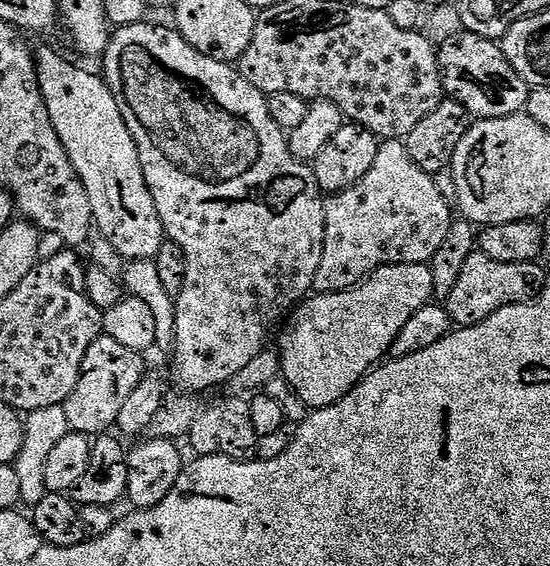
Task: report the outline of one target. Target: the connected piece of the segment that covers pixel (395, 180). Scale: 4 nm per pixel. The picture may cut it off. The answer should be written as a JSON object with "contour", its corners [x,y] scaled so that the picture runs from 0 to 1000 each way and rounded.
{"contour":[[[729,272],[729,277],[722,283],[724,297],[700,297],[695,295],[691,300],[680,300],[665,307],[664,313],[655,318],[644,332],[629,332],[627,337],[616,339],[596,348],[595,353],[595,373],[591,376],[591,420],[593,426],[605,428],[605,424],[629,424],[635,431],[680,431],[685,436],[685,447],[680,449],[678,459],[680,468],[685,470],[705,470],[711,466],[780,466],[785,461],[787,452],[805,435],[805,420],[813,420],[816,412],[816,401],[824,398],[827,382],[825,376],[816,376],[816,360],[809,355],[805,341],[795,334],[795,325],[782,306],[771,304],[771,300],[753,286],[742,272]]]}

